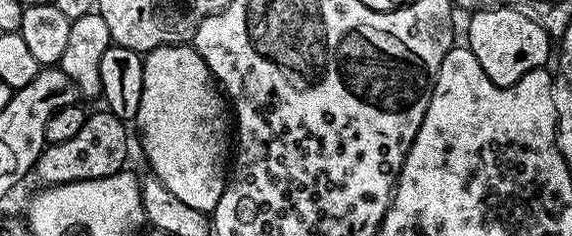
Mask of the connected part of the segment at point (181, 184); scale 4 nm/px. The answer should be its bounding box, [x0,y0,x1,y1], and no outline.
[137,43,233,212]

